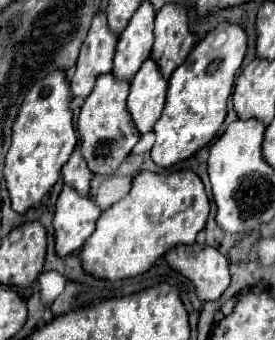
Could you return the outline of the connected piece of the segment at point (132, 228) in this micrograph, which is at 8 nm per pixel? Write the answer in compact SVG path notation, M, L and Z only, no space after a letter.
M182 170L168 176L154 174L154 172L140 172L134 176L130 192L110 208L102 211L92 236L82 246L82 252L80 252L82 268L94 278L110 280L110 282L144 274L170 248L180 244L194 244L198 232L206 224L208 212L210 212L210 202L208 202L204 184L192 170Z

